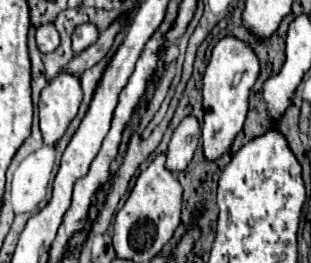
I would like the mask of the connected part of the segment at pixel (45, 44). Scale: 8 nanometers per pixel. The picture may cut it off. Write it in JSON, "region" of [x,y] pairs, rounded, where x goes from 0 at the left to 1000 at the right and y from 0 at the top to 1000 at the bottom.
{"region":[[[148,87],[116,110],[116,163],[135,202],[161,202],[193,171],[193,133],[186,133],[174,87]]]}

